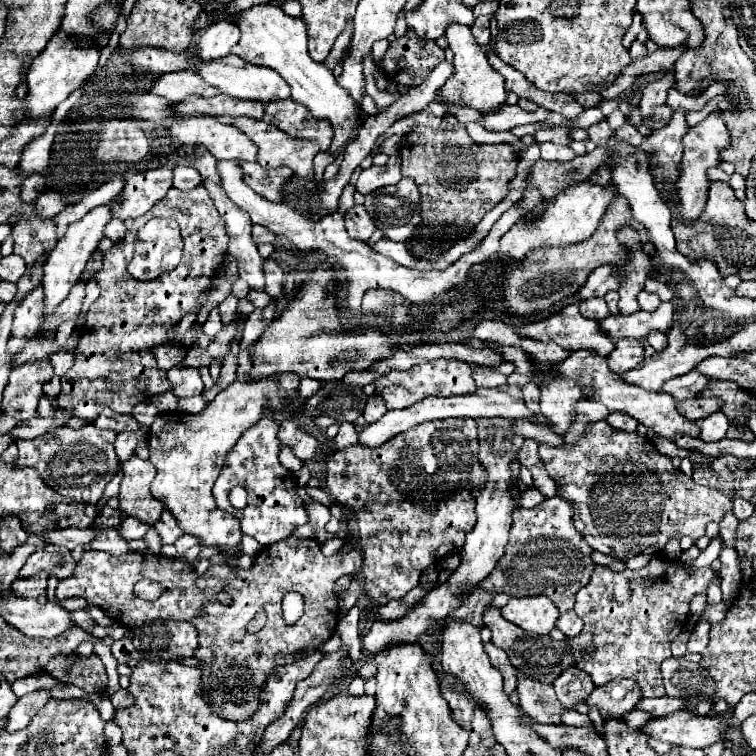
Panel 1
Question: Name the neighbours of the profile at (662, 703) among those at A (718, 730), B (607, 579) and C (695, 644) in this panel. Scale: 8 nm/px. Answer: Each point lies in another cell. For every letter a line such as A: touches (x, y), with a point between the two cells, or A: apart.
A: touches (669, 713)
B: touches (653, 697)
C: apart

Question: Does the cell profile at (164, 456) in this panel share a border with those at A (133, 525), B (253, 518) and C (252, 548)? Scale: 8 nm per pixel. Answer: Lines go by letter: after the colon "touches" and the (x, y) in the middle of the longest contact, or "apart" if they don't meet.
A: apart
B: touches (228, 451)
C: touches (239, 544)

